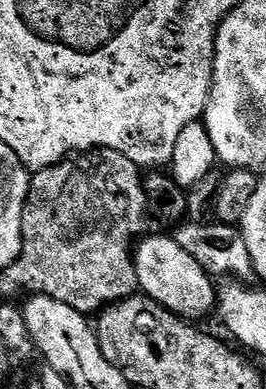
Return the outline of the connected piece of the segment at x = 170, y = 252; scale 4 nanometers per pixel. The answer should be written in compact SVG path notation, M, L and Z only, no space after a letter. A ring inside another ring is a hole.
M174 237L146 238L138 243L135 259L139 290L184 320L199 320L195 318L205 317L210 310L212 313L217 306L217 286L211 283L212 275L201 268L193 256L189 256L189 252L185 252L185 248L181 248Z

